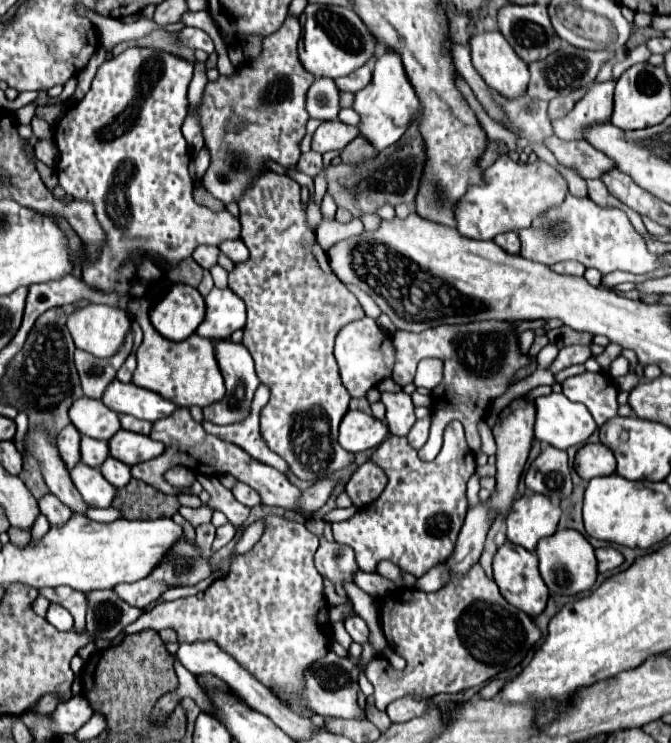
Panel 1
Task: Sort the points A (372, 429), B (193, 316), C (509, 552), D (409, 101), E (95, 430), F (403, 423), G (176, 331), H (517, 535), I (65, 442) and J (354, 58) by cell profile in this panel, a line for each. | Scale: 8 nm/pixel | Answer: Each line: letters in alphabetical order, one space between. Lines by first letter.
A
B G
C
D
E
F
H
I
J

